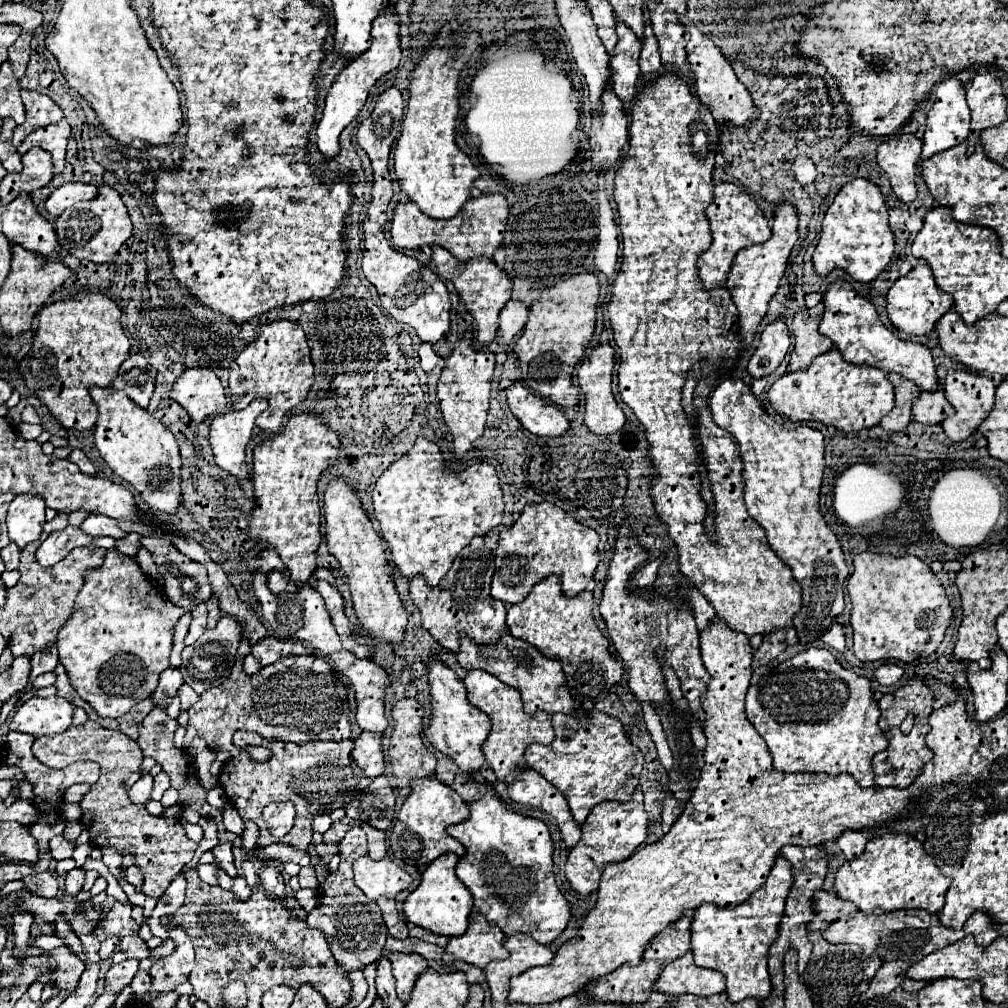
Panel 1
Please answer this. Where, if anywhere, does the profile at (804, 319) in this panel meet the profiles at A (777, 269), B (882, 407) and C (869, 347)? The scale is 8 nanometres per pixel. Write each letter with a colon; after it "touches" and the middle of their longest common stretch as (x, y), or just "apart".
A: apart
B: touches (811, 361)
C: touches (819, 329)

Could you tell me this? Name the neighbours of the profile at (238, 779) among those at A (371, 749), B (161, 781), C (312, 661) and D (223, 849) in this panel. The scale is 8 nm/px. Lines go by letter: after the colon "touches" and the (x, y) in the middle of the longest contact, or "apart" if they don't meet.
A: touches (358, 764)
B: apart
C: touches (286, 741)
D: apart

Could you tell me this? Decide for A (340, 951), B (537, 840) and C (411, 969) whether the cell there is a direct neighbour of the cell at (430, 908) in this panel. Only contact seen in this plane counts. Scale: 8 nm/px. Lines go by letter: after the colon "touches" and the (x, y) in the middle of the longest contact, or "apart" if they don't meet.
A: apart
B: touches (463, 883)
C: apart

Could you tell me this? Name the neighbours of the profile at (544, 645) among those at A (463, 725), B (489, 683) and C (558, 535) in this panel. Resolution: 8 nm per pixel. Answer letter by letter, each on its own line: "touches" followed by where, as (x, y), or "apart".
A: apart
B: apart
C: touches (560, 585)

